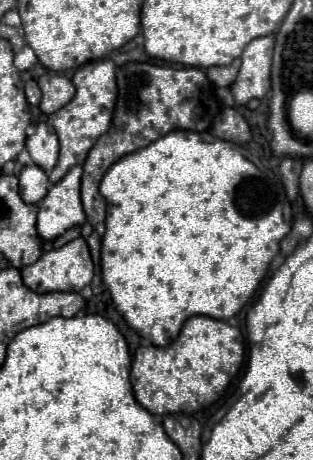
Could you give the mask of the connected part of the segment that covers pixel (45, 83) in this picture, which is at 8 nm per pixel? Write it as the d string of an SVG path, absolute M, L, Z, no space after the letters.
M46 72L44 76L40 76L38 86L42 90L40 110L46 114L56 112L64 104L68 104L68 100L72 100L72 96L76 94L72 80L68 80L62 74L56 74L56 72Z

